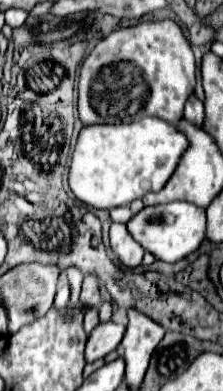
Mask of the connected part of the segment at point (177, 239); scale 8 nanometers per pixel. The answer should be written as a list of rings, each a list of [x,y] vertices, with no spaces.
[[[173,201],[157,207],[143,207],[137,215],[127,223],[131,237],[143,245],[145,251],[153,253],[159,261],[177,263],[187,255],[195,253],[205,239],[205,211],[195,207],[193,203]]]

